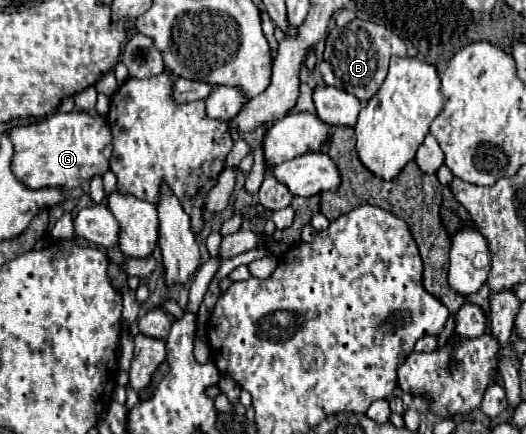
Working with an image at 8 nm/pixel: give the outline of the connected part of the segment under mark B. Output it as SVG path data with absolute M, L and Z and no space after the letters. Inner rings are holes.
M354 19L346 27L334 27L326 37L324 61L320 63L320 73L326 85L344 89L356 95L360 101L368 101L382 85L388 73L388 61L392 57L392 31L372 21Z

